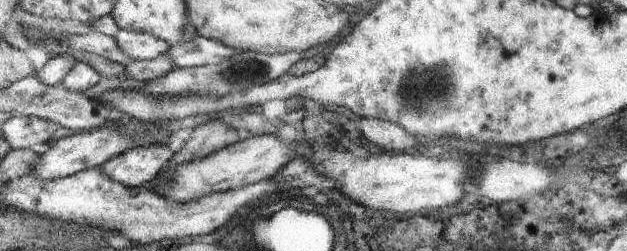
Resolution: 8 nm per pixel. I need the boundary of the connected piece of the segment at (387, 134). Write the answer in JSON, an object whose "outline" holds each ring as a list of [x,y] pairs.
{"outline":[[[358,118],[358,130],[365,138],[394,153],[417,149],[416,137],[399,124],[379,118]]]}

